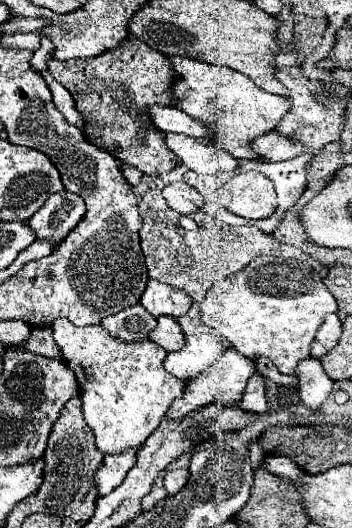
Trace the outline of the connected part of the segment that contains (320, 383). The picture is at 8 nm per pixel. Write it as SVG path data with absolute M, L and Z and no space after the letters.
M308 357L308 359L300 361L296 367L296 377L300 381L298 393L300 393L302 403L308 409L318 411L334 387L334 381L322 369L320 359Z

